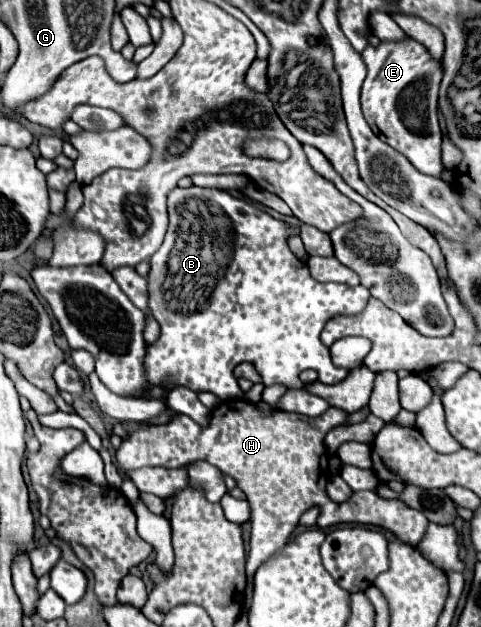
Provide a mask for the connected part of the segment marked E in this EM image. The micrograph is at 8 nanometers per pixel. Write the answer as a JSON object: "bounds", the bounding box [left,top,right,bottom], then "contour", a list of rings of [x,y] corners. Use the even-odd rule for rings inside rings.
{"bounds":[362,37,444,177],"contour":[[[404,37],[402,41],[380,41],[378,47],[368,45],[362,51],[362,59],[368,67],[368,75],[362,85],[362,111],[368,125],[374,133],[382,135],[390,147],[400,151],[420,173],[438,177],[444,169],[440,161],[442,131],[438,125],[438,87],[444,75],[442,63],[434,63],[434,57],[426,53],[426,47],[422,47],[410,37]]]}

